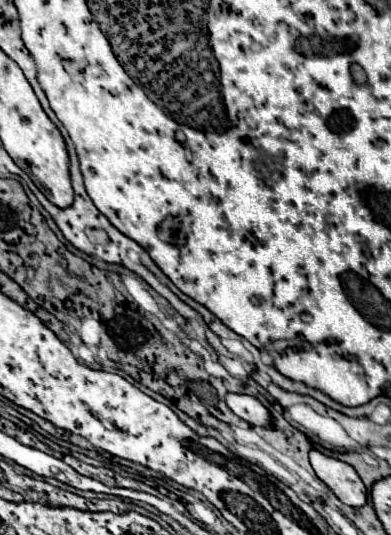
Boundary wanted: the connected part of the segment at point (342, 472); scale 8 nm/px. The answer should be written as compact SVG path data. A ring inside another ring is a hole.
M310 450L310 464L316 476L338 496L340 502L360 508L366 504L366 486L362 484L358 472L332 456L326 456L318 450Z

